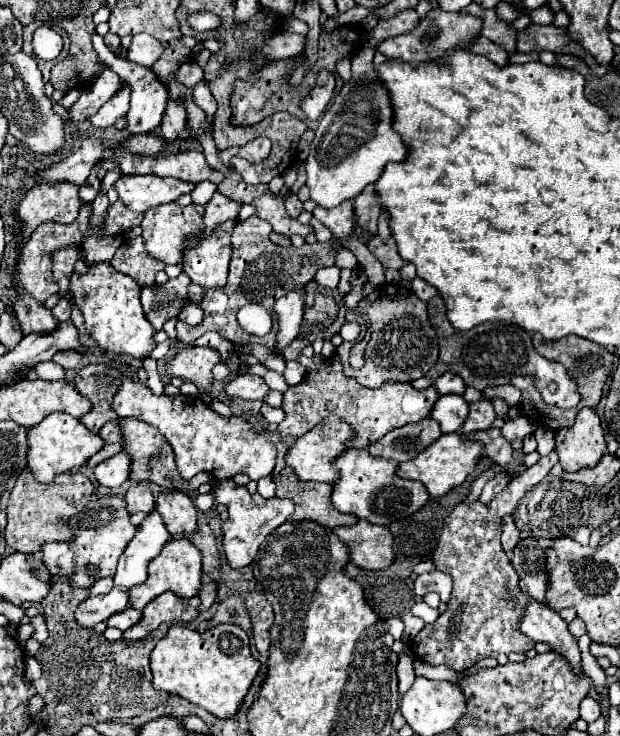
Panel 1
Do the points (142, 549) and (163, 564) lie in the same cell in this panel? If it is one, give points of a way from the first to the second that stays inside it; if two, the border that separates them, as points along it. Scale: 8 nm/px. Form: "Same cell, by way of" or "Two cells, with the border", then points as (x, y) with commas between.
Two cells, with the border (127, 590), (130, 587), (142, 584), (147, 579), (148, 563), (160, 554), (162, 547), (171, 538)

